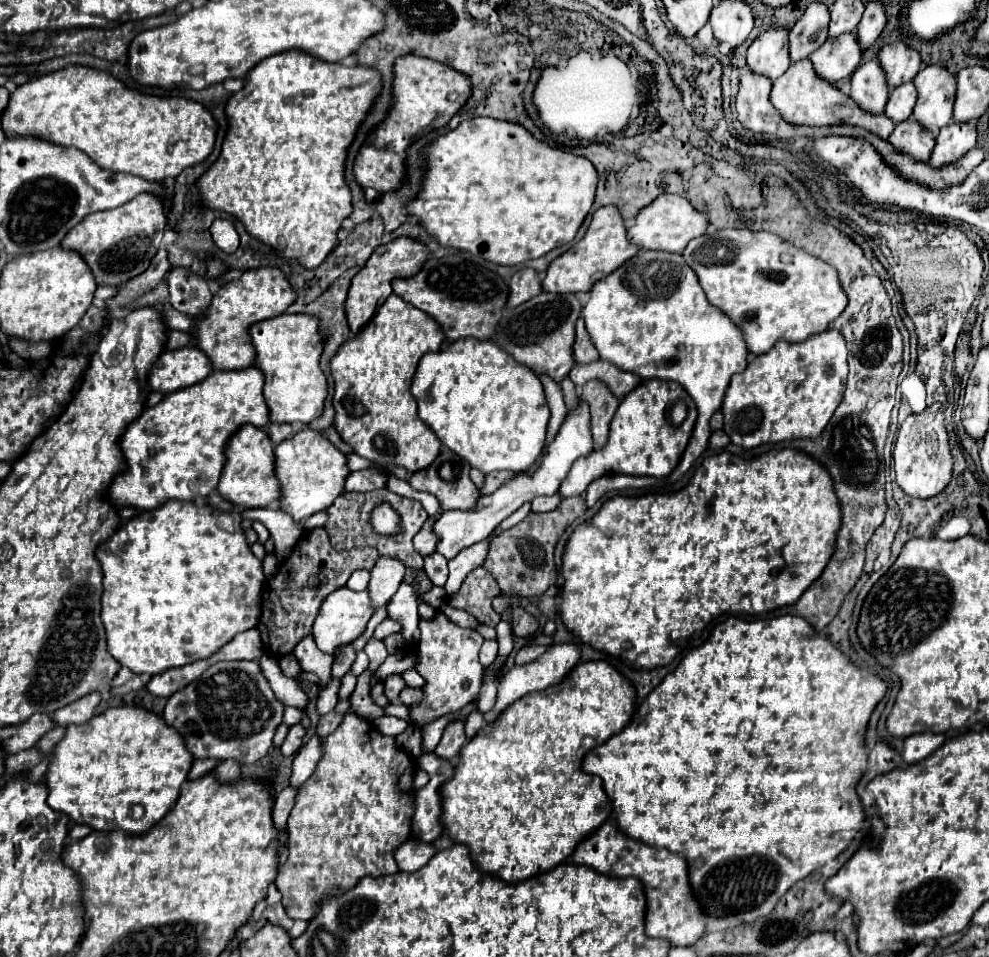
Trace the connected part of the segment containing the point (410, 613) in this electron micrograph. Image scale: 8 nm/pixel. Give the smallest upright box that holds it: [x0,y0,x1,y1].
[388,583,420,645]

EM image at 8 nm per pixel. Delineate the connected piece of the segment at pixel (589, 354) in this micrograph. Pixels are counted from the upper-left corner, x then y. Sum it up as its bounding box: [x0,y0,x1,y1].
[574,317,598,363]

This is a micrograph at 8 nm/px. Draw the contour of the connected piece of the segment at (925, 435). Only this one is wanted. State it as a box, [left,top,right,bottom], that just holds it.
[894,403,954,499]

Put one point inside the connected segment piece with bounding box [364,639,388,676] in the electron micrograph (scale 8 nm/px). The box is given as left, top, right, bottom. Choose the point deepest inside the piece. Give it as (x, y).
(376, 651)

